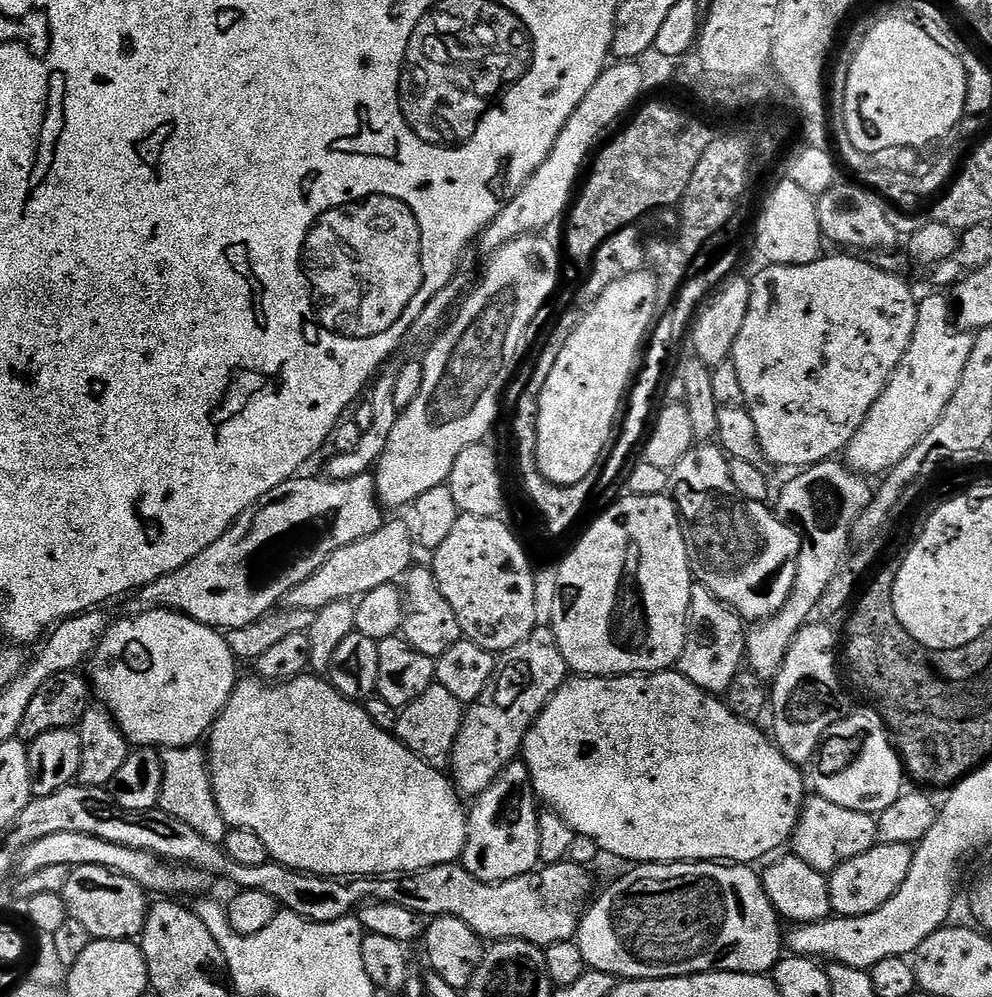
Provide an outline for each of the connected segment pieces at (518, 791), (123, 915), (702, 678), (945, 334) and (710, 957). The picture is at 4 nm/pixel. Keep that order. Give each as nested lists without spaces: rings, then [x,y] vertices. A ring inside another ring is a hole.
[[[513,762],[504,767],[504,773],[480,796],[475,797],[473,808],[468,812],[468,841],[464,847],[462,863],[474,878],[483,884],[501,884],[510,878],[518,878],[527,872],[537,871],[540,864],[538,854],[538,822],[540,812],[536,808],[538,793],[532,787],[532,775],[527,764]]]
[[[102,866],[73,868],[62,893],[71,920],[78,922],[93,940],[130,940],[143,936],[150,907],[149,893],[138,882],[122,878]]]
[[[693,583],[686,646],[678,661],[678,670],[704,692],[727,693],[730,682],[734,682],[734,678],[742,670],[745,635],[746,624],[740,615],[723,604],[714,594],[710,594],[706,586]]]
[[[932,294],[916,305],[916,325],[910,338],[910,346],[898,362],[895,372],[888,379],[882,394],[866,414],[862,426],[848,443],[846,463],[854,472],[887,473],[942,418],[946,410],[946,402],[954,398],[954,390],[958,390],[962,370],[966,370],[966,362],[972,353],[974,339],[971,331],[959,330],[950,315],[950,304],[943,300],[943,295]]]
[[[681,862],[678,864],[642,864],[633,867],[633,872],[628,872],[625,874],[621,880],[616,880],[600,897],[597,895],[595,899],[587,905],[586,911],[581,915],[580,927],[577,928],[575,934],[575,942],[578,947],[582,950],[582,958],[584,959],[585,965],[591,971],[594,972],[605,972],[611,976],[619,978],[621,981],[625,980],[661,980],[662,978],[678,978],[679,976],[696,976],[700,972],[745,972],[746,974],[754,974],[755,976],[761,974],[768,974],[775,969],[776,965],[780,963],[782,957],[786,952],[786,932],[782,927],[780,929],[780,924],[782,925],[782,918],[776,913],[775,906],[770,902],[770,898],[766,894],[764,885],[762,883],[762,876],[759,871],[753,870],[751,867],[742,864],[729,864],[727,862]]]

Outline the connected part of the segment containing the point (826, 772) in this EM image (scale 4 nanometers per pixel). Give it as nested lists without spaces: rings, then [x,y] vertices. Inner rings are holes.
[[[848,714],[830,726],[820,745],[819,760],[820,773],[816,776],[814,792],[834,802],[834,806],[879,814],[894,805],[905,791],[906,769],[901,755],[894,747],[883,719],[876,714]]]

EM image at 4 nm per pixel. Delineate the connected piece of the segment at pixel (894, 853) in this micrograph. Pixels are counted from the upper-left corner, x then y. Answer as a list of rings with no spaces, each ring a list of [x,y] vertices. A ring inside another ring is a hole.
[[[876,843],[866,854],[858,854],[850,862],[838,866],[828,876],[830,886],[830,906],[836,916],[861,916],[878,910],[906,882],[906,874],[910,874],[912,854],[911,844]]]

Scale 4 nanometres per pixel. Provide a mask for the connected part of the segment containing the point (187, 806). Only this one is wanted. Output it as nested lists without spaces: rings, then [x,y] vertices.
[[[200,746],[166,748],[160,752],[160,761],[162,762],[162,794],[158,805],[159,811],[178,818],[178,822],[186,822],[186,826],[202,834],[202,838],[223,845],[229,827],[222,818],[222,810],[218,810],[218,802],[212,789],[212,774],[207,751]]]

